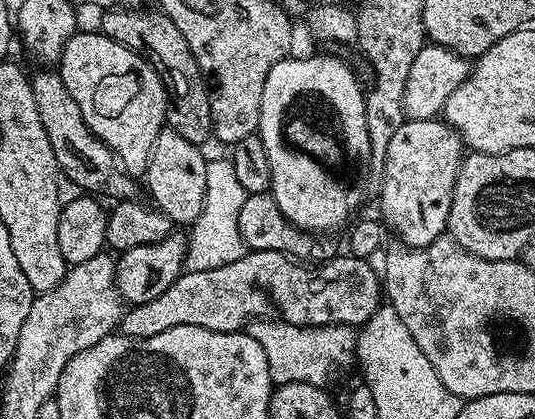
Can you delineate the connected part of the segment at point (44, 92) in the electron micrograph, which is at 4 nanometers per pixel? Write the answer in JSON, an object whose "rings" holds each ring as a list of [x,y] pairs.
{"rings":[[[41,68],[37,75],[32,75],[31,81],[35,108],[39,108],[39,120],[43,120],[47,140],[51,140],[51,148],[55,148],[58,171],[81,189],[78,191],[93,196],[106,194],[112,200],[136,199],[138,179],[128,174],[113,155],[113,149],[101,138],[97,138],[91,128],[87,128],[87,120],[83,120],[79,104],[71,100],[71,92],[67,92],[60,73],[53,68]]]}

